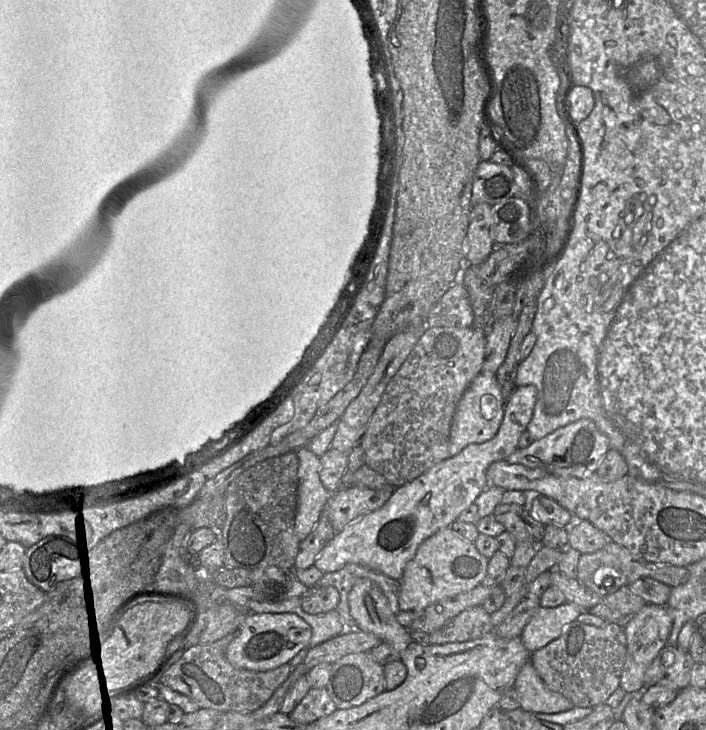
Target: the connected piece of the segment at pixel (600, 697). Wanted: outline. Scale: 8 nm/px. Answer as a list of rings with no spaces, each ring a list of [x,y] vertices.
[[[575,620],[563,628],[562,634],[557,639],[531,653],[530,660],[550,690],[566,697],[573,703],[574,707],[595,707],[605,704],[609,696],[620,687],[626,653],[627,639],[624,628],[619,624],[606,623],[602,627],[596,627]]]

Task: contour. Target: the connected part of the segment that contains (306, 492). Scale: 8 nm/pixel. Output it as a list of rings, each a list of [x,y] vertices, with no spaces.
[[[308,446],[296,451],[298,467],[298,504],[295,515],[295,532],[304,540],[318,523],[331,493],[320,478],[320,457]]]

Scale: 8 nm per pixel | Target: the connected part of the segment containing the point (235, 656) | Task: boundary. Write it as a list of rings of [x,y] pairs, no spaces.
[[[253,613],[245,617],[226,650],[226,658],[239,669],[264,672],[277,668],[306,649],[312,636],[310,625],[294,613]]]

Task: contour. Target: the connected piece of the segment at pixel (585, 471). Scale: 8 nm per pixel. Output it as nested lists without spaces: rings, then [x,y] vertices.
[[[582,418],[558,428],[529,447],[516,449],[505,460],[528,468],[544,469],[559,476],[584,477],[595,473],[610,449],[610,441],[590,419]]]

